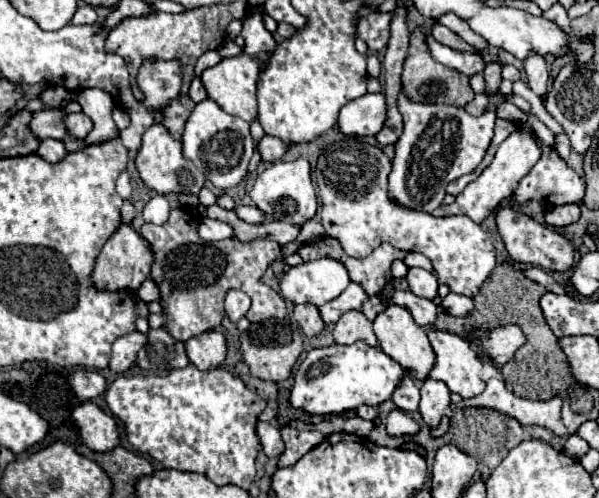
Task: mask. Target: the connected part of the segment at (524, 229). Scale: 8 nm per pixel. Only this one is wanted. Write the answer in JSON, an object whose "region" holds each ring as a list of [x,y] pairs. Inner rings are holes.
{"region":[[[516,206],[500,208],[496,212],[496,222],[498,222],[498,232],[506,244],[506,250],[516,262],[534,264],[534,266],[542,266],[542,268],[550,268],[550,270],[558,270],[558,272],[572,268],[574,246],[564,236],[560,236],[554,228],[548,228],[548,226],[534,222],[532,218],[522,214]]]}

